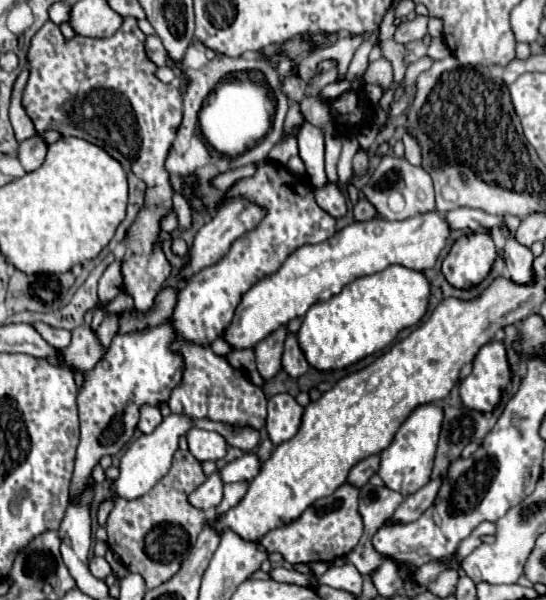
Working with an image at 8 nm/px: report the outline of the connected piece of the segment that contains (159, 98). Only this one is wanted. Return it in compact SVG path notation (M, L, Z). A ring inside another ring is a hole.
M125 17L123 25L117 29L113 37L95 39L75 35L71 41L65 41L59 26L47 21L31 39L27 51L29 63L29 81L23 89L23 107L31 117L35 131L43 133L47 129L57 129L61 135L73 135L85 139L93 145L105 149L113 159L117 159L125 169L133 171L139 179L147 183L145 207L129 229L127 237L127 253L123 257L123 279L125 291L133 295L135 307L139 311L147 311L153 305L155 295L159 293L163 281L169 277L171 267L165 259L161 247L155 247L159 235L159 217L161 209L171 207L171 187L167 185L167 171L163 167L171 143L183 121L183 95L173 85L167 85L157 79L157 65L145 53L147 35L139 29L135 17Z

